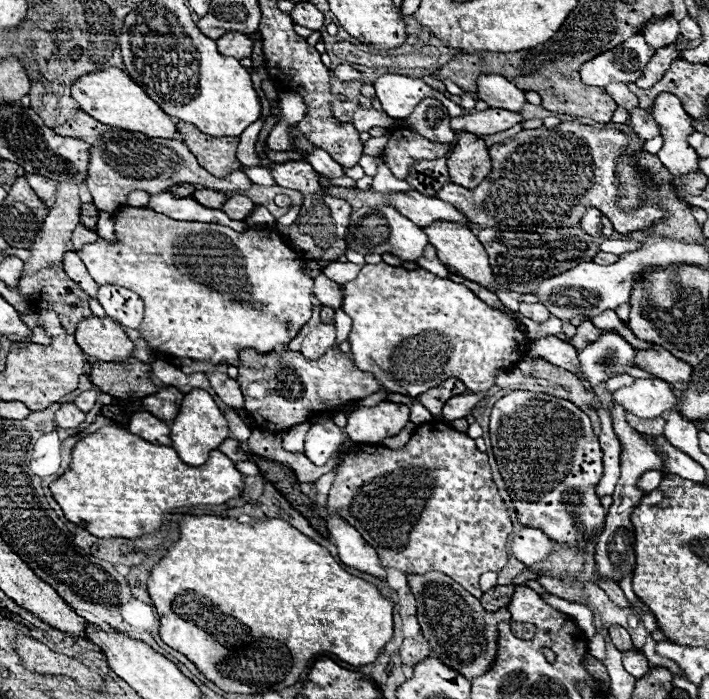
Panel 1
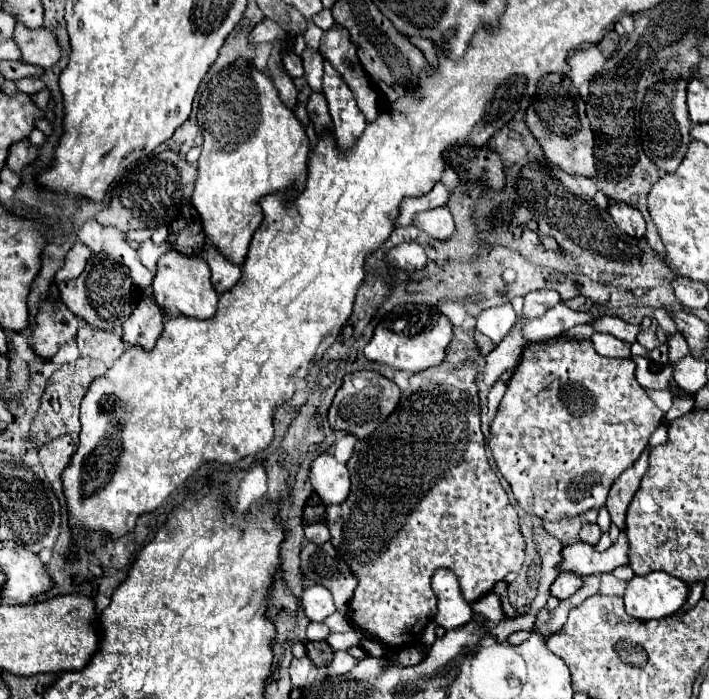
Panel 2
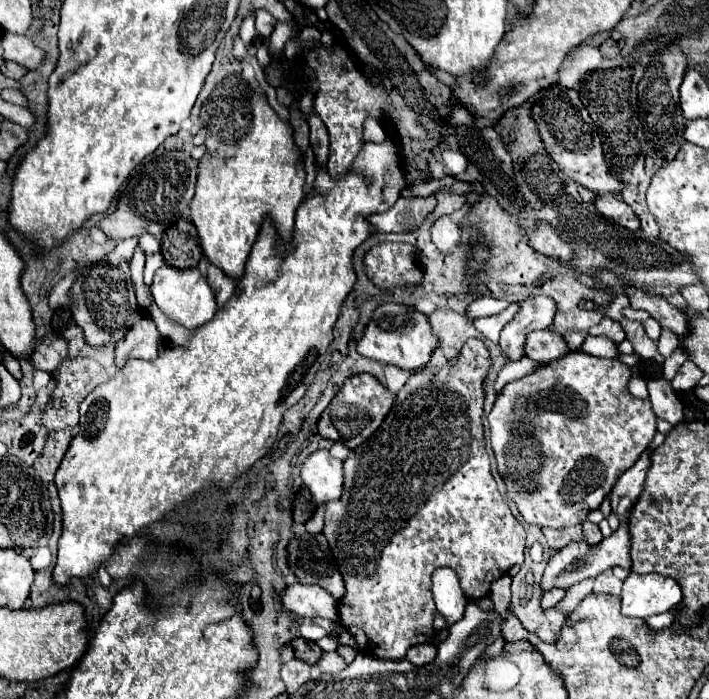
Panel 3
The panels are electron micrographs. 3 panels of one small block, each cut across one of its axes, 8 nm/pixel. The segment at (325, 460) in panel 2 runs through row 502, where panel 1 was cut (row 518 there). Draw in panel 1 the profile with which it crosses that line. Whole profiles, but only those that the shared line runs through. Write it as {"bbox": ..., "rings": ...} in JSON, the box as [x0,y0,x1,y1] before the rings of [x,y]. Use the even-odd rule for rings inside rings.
{"bbox":[324,514,386,580],"rings":[[[336,514],[324,516],[324,518],[326,518],[328,530],[338,546],[340,560],[350,568],[356,568],[360,572],[368,572],[380,580],[386,580],[386,568],[380,564],[374,548],[370,548],[362,540],[362,536],[354,528],[350,528],[346,522],[342,522]]]}

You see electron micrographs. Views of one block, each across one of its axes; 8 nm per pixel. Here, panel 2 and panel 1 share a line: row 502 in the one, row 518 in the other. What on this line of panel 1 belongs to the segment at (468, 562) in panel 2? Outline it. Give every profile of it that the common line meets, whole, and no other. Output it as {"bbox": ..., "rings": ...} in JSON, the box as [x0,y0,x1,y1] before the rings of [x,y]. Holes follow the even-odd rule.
{"bbox":[326,420,512,598],"rings":[[[440,420],[418,426],[408,444],[400,450],[364,444],[360,452],[346,454],[336,470],[326,510],[338,512],[344,522],[354,526],[378,552],[382,566],[412,574],[426,574],[430,570],[444,572],[476,598],[482,596],[478,584],[480,574],[490,570],[500,572],[508,562],[506,542],[512,534],[512,520],[492,480],[488,456],[476,448],[468,434],[456,432]]]}

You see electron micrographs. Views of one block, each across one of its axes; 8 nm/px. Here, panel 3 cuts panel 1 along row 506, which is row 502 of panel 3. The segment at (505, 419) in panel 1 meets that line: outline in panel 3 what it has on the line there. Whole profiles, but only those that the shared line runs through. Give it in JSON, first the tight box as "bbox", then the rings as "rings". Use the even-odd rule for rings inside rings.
{"bbox":[488,350,658,528],"rings":[[[572,350],[558,360],[538,366],[534,374],[506,384],[488,416],[490,442],[498,472],[508,486],[508,496],[526,522],[550,528],[580,524],[588,516],[588,510],[600,508],[616,480],[648,448],[656,434],[658,418],[650,400],[640,400],[630,394],[630,378],[632,368],[620,360],[596,358]]]}

